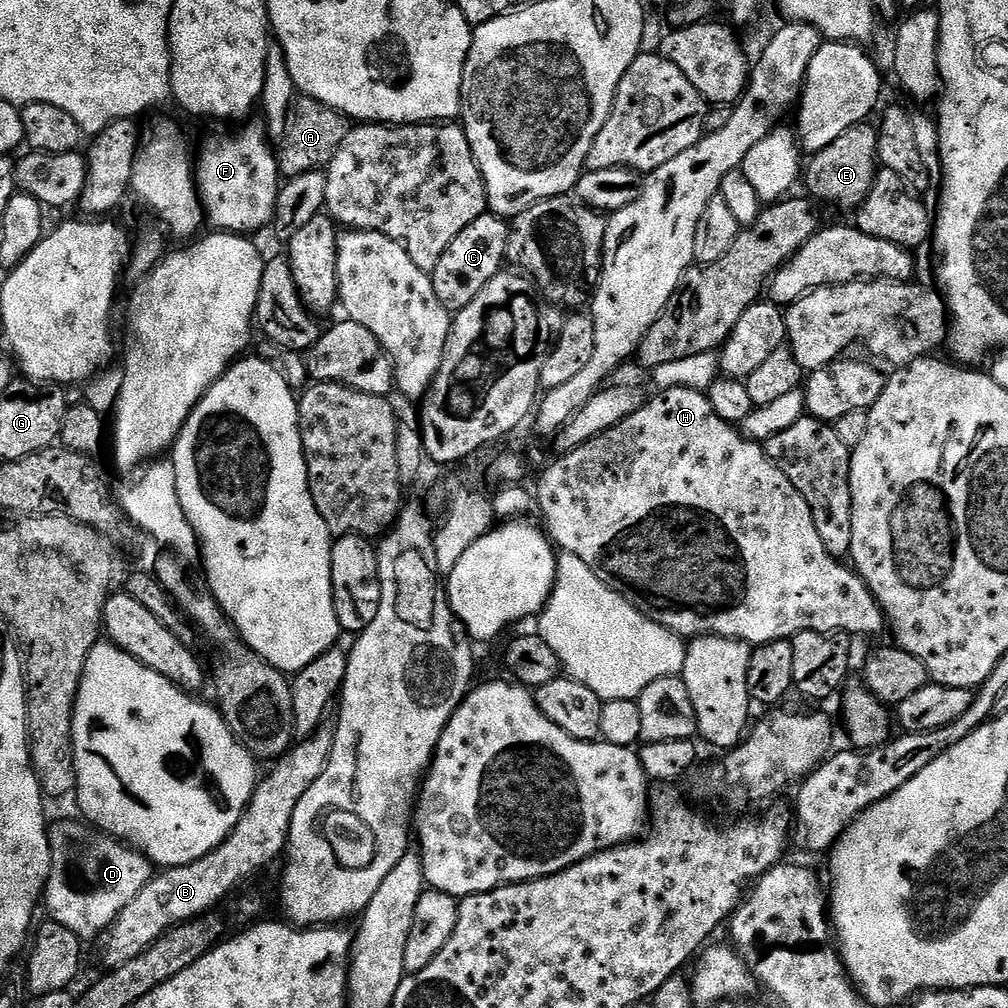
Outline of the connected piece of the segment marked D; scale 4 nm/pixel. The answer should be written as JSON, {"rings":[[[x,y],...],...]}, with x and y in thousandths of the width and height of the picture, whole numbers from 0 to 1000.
{"rings":[[[60,813],[51,818],[48,834],[52,840],[52,862],[44,877],[43,900],[48,900],[48,909],[57,913],[65,923],[73,923],[80,935],[98,934],[103,924],[111,918],[113,911],[125,903],[125,895],[150,875],[153,858],[141,845],[108,829],[86,816],[75,813]]]}

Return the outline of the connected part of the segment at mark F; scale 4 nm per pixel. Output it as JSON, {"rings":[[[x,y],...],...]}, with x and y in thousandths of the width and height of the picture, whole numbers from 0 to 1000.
{"rings":[[[243,122],[235,135],[210,135],[193,160],[193,183],[203,219],[211,227],[251,232],[271,221],[280,186],[278,160],[263,124]]]}

